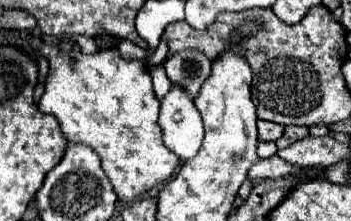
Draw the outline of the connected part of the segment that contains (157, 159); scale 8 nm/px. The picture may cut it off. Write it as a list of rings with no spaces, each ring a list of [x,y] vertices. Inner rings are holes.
[[[32,39],[32,45],[38,45],[50,63],[46,93],[38,109],[58,119],[70,143],[84,143],[98,153],[102,169],[120,201],[130,203],[172,177],[180,159],[162,141],[158,127],[160,101],[154,97],[152,77],[144,71],[142,61],[124,61],[116,47],[84,55],[76,45],[70,53],[60,53],[40,39]],[[70,59],[76,59],[76,63],[70,65]]]

